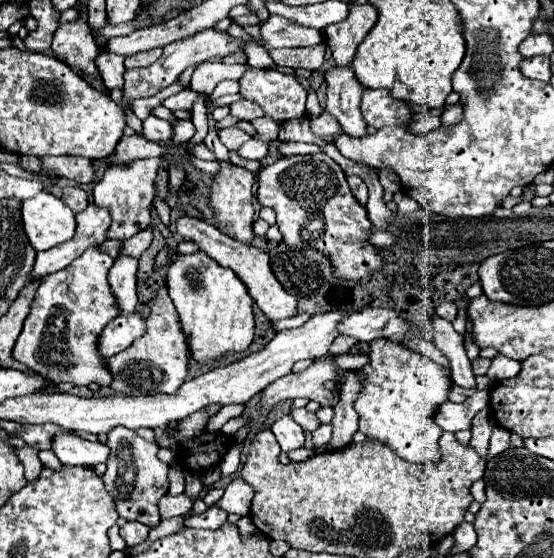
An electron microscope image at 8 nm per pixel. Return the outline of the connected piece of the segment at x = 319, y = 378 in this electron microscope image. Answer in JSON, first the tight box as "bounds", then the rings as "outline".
{"bounds":[260,362,340,406],"outline":[[[314,362],[304,372],[290,372],[288,376],[278,378],[270,386],[266,386],[260,392],[260,406],[276,406],[286,400],[294,398],[308,398],[316,400],[322,406],[334,406],[338,402],[338,396],[334,392],[324,390],[326,380],[338,380],[340,370],[330,362]]]}

